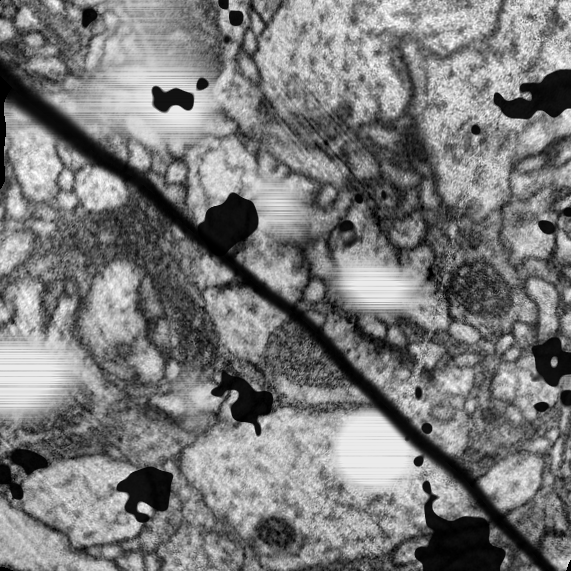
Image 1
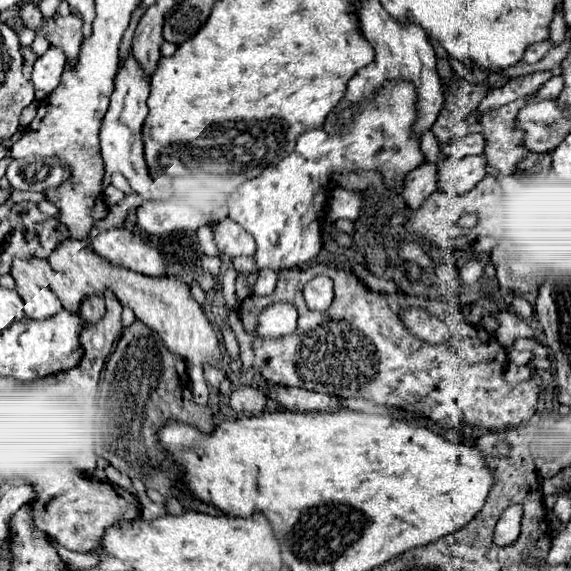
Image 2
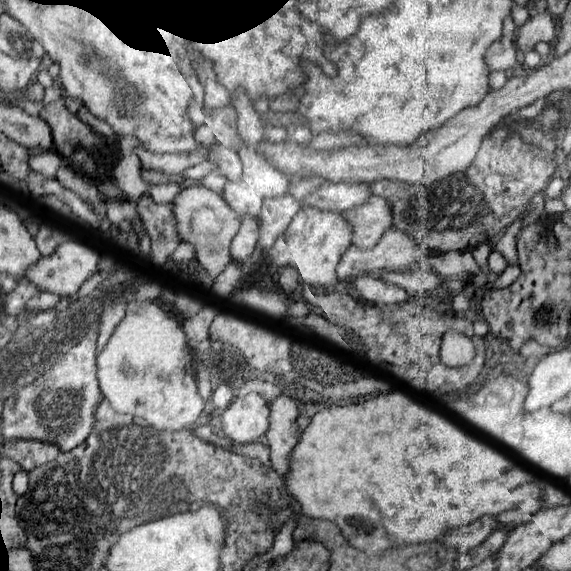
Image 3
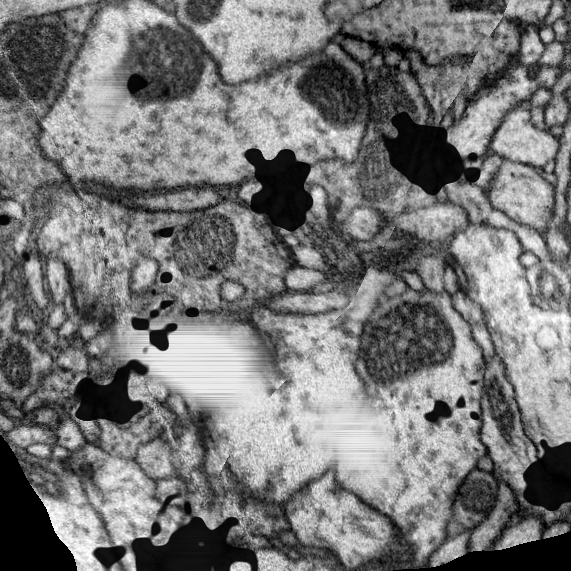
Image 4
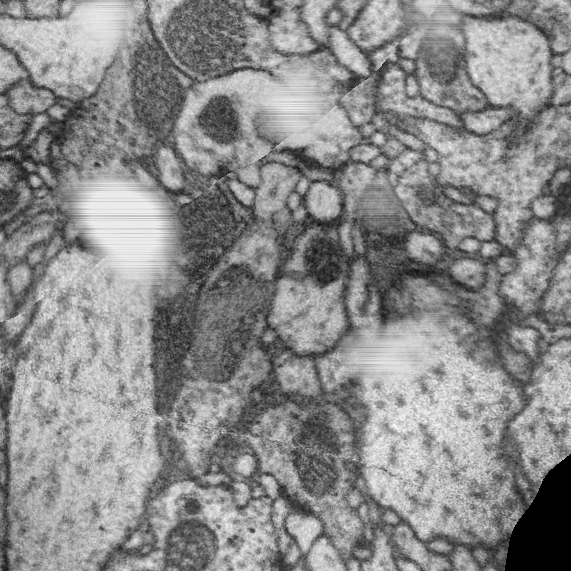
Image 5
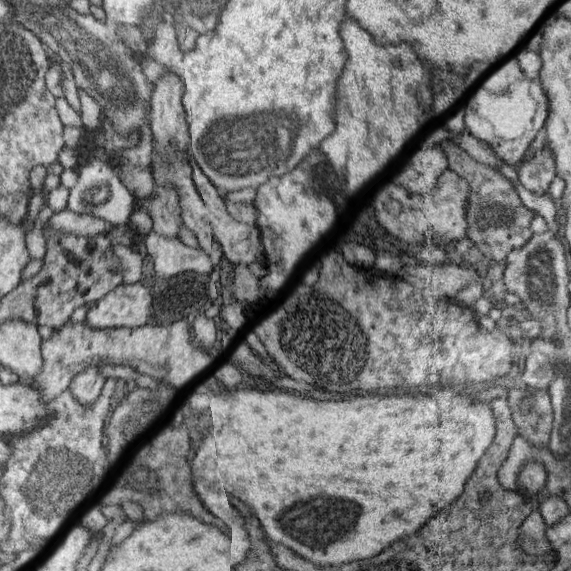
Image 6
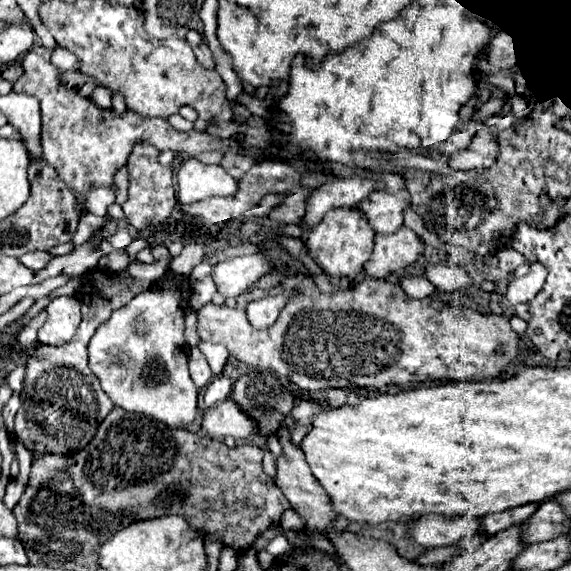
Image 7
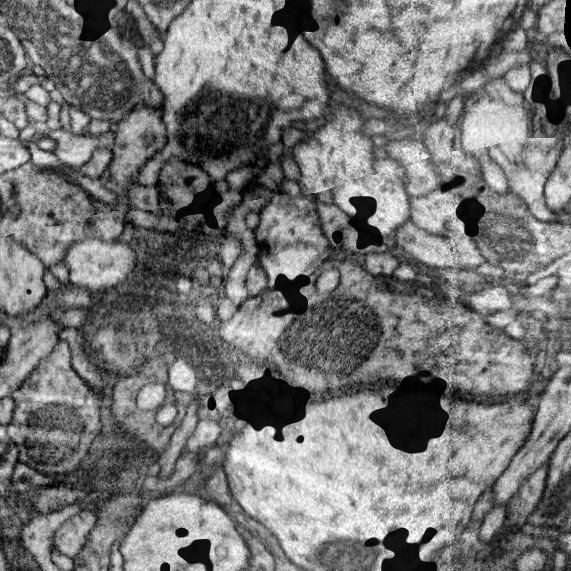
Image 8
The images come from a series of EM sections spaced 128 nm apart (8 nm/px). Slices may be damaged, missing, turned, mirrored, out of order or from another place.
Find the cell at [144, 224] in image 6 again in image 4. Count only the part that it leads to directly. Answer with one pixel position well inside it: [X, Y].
[517, 464]

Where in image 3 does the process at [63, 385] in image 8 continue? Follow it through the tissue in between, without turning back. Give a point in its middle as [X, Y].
[29, 454]

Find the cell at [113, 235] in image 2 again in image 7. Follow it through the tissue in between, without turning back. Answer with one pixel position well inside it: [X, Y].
[5, 276]

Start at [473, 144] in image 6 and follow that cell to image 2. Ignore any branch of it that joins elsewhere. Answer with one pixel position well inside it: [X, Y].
[533, 172]

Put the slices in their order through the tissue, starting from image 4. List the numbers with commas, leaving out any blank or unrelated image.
4, 2, 6, 8, 1, 3, 7, 5

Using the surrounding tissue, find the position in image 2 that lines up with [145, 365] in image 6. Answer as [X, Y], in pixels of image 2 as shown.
[139, 317]

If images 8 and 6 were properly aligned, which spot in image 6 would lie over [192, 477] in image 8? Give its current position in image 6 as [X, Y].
[171, 496]

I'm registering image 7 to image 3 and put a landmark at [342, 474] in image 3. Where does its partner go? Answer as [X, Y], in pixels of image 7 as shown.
[340, 473]

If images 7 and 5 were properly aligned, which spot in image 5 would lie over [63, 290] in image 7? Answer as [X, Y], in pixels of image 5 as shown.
[330, 60]

